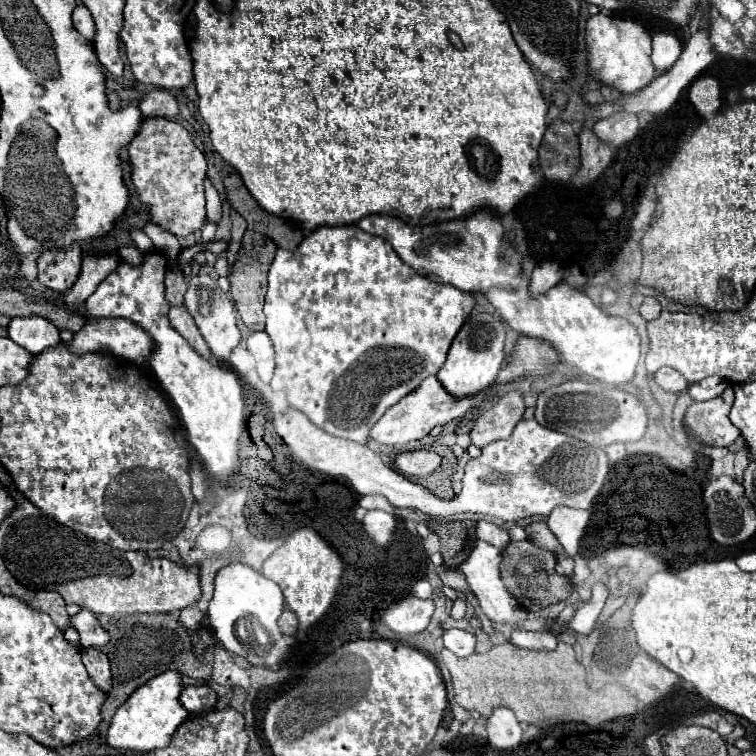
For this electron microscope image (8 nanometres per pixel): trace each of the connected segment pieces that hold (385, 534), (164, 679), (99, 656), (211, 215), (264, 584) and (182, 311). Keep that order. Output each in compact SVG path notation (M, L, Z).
M368 511L364 517L364 529L378 547L388 547L394 539L396 519L386 511Z
M176 671L156 675L150 683L138 687L138 691L134 691L134 695L130 695L130 699L114 713L106 737L108 747L122 753L150 753L166 747L174 731L188 719L188 711L178 701L182 687L182 673Z
M94 647L82 649L82 661L88 669L88 675L92 677L92 681L102 689L102 691L110 691L112 689L112 673L110 673L110 661L108 657Z
M206 177L204 179L204 189L206 189L206 211L208 211L208 221L218 223L222 217L222 203L220 203L220 193L214 189L212 181Z
M230 563L216 573L208 615L214 635L230 653L242 655L254 665L278 671L280 663L288 657L290 647L296 643L294 637L282 635L278 629L278 617L282 611L284 595L280 587L274 581L266 579L260 571L244 563Z
M186 305L170 307L170 323L172 323L172 327L174 327L204 359L212 359L210 349L208 349L206 341L202 339L202 335L200 335L200 331L198 331L194 319L190 317Z

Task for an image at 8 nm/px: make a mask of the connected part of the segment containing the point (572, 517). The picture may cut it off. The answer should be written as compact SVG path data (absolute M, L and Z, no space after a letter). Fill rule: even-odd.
M556 507L548 517L550 531L558 537L558 541L566 547L568 555L578 555L578 543L584 535L584 529L588 525L590 511L584 509L572 509L572 507Z

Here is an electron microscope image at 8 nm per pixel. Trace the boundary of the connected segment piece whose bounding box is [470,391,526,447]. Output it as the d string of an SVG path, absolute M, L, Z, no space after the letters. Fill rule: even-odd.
M520 391L504 393L490 409L486 409L478 417L470 433L472 443L478 447L484 447L490 441L510 437L516 423L522 419L524 411L526 411L526 405L524 405L524 395Z

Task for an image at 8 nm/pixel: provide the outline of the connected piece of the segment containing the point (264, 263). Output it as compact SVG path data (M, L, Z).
M248 231L244 235L244 241L242 241L242 249L238 253L238 261L234 263L232 267L232 273L230 273L230 295L236 303L236 309L244 321L246 327L258 331L258 329L264 329L264 313L262 313L262 307L264 307L264 295L266 295L266 287L268 287L268 281L266 281L266 275L268 275L268 269L270 269L270 263L274 259L274 253L276 253L276 245L270 241L270 239L264 239L264 241L252 241L252 231Z

